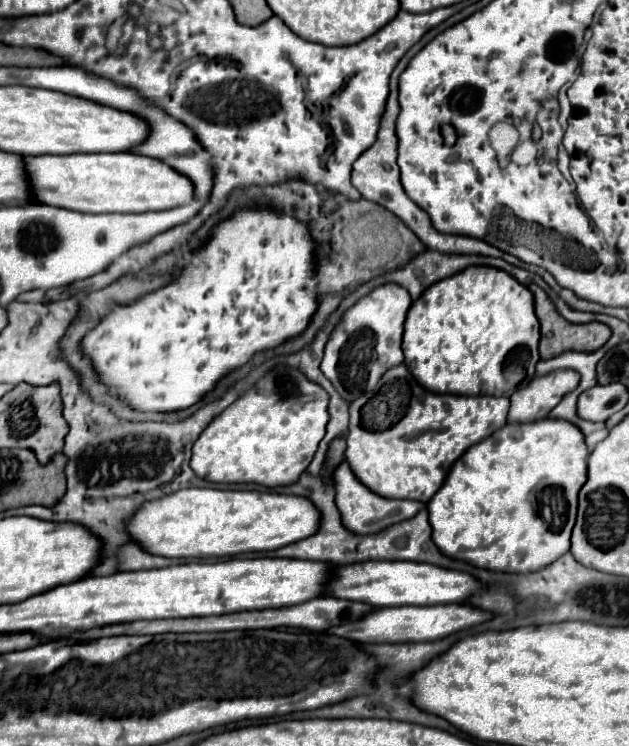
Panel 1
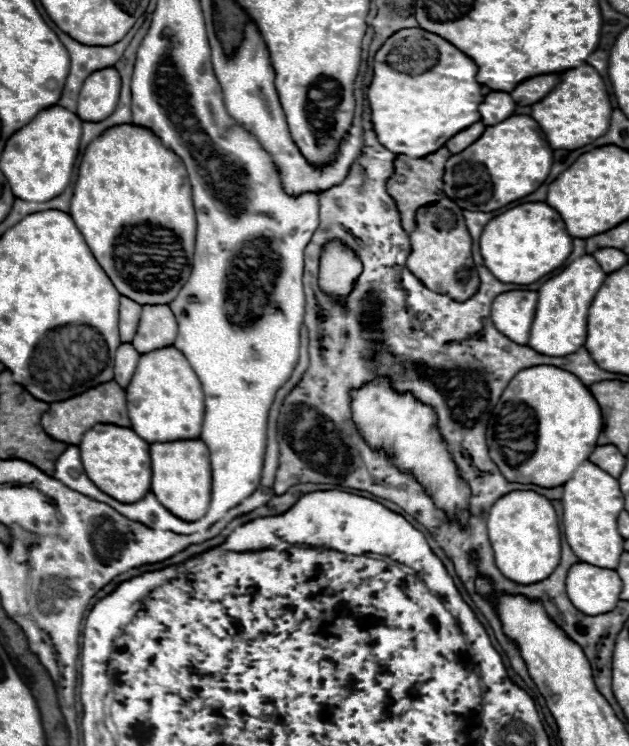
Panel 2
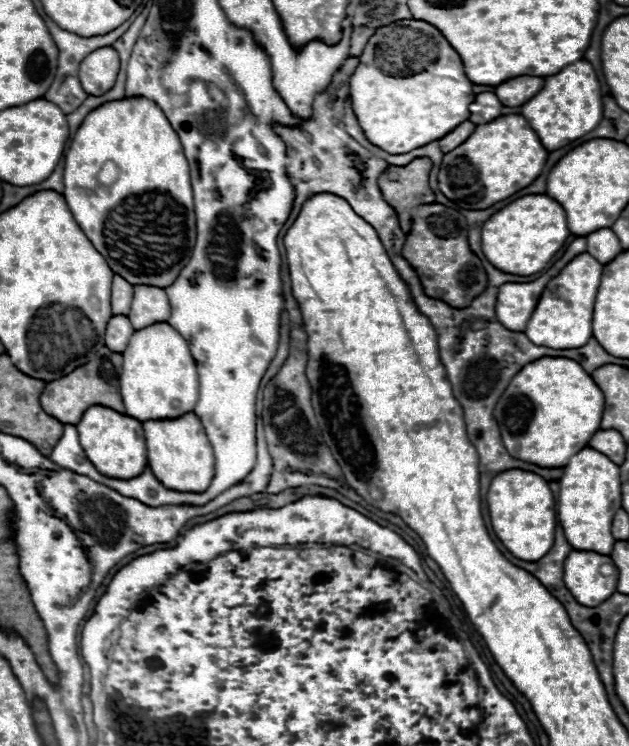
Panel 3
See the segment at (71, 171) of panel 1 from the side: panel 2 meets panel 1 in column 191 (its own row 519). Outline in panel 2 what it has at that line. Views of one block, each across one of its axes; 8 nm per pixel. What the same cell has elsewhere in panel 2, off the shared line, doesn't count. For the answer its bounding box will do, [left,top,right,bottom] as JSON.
[150,440,210,522]

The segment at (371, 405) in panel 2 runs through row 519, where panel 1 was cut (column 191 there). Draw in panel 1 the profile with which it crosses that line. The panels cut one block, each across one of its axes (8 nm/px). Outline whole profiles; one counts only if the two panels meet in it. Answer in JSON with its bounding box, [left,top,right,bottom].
[190,364,330,488]

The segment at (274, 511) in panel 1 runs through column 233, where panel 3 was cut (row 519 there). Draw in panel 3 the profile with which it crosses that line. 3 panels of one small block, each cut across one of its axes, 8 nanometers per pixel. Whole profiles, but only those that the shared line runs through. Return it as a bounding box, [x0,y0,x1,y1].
[486,470,556,562]

